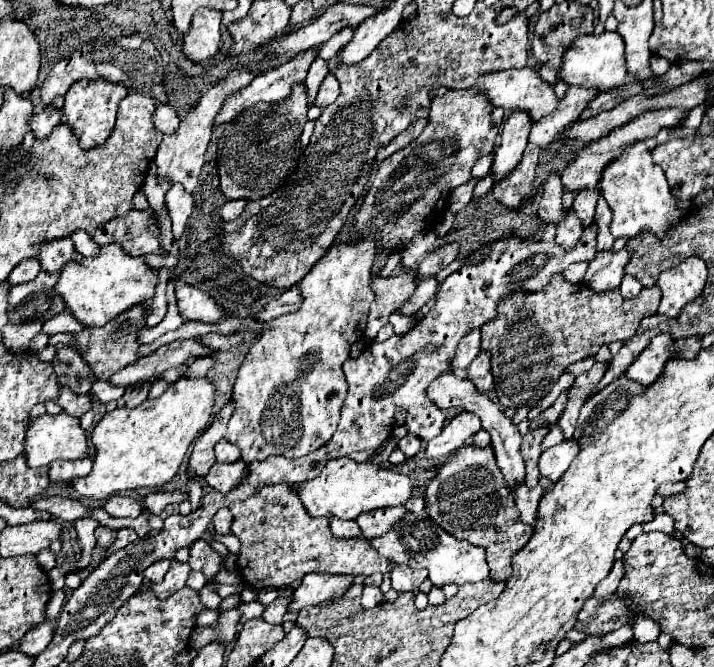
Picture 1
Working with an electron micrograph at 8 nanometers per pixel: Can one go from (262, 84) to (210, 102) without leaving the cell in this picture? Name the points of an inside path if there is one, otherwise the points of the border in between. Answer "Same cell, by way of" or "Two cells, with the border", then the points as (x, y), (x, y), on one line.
Two cells, with the border (216, 124), (215, 119), (223, 106), (224, 100), (241, 91), (243, 87), (247, 87), (261, 72), (261, 69)

